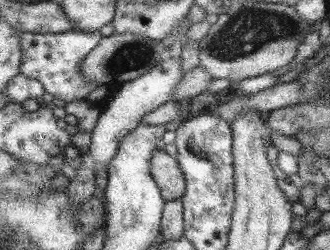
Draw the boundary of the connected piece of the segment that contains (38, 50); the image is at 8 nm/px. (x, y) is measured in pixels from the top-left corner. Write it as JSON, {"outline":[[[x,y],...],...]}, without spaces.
{"outline":[[[67,30],[59,33],[27,33],[21,32],[20,45],[22,59],[20,60],[19,75],[31,80],[37,80],[43,86],[43,91],[65,103],[86,99],[91,90],[99,83],[89,83],[87,77],[81,75],[80,64],[87,53],[99,43],[100,34],[95,31]]]}

